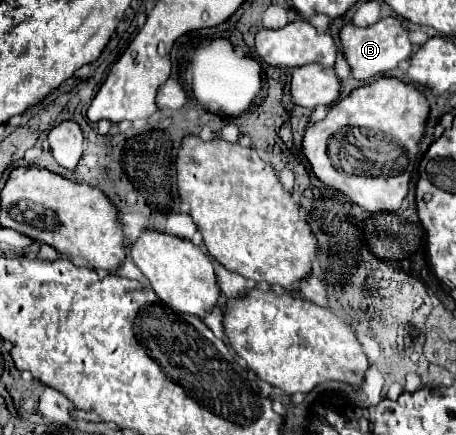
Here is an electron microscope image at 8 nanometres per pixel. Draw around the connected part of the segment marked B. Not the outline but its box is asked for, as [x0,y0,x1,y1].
[341,18,413,80]

